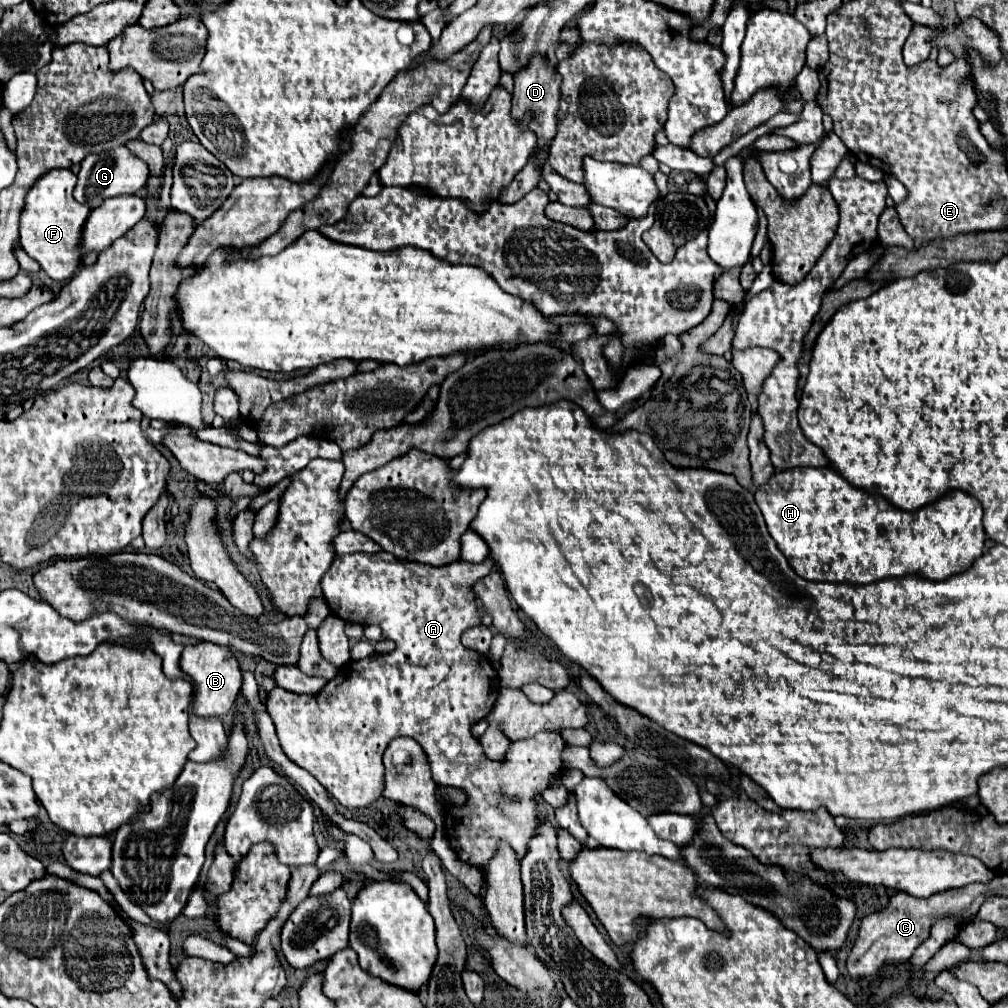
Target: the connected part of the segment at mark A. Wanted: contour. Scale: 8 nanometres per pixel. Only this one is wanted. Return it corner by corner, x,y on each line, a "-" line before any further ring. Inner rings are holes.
387,551
375,555
337,555
321,581
325,601
329,603
331,611
351,623
379,625
383,629
383,637
393,639
397,647
389,655
373,655
353,663
349,661
317,695
299,695
275,687
275,691
267,693
265,699
283,753
293,763
309,771
329,791
329,795
347,809
367,807
381,797
381,757
385,747
399,735
415,739
427,755
433,781
441,787
461,789
467,795
465,805
443,807
443,827
459,861
477,867
483,871
483,875
487,875
487,863
497,851
499,841
507,841
515,853
519,853
519,861
527,853
529,839
533,839
541,827
535,795
549,787
551,775
563,773
561,751
565,747
565,741
559,733
539,733
531,739
512,742
505,759
493,761
487,759
479,739
471,733
471,727
485,719
497,701
499,675
485,655
463,647
459,637
469,627
481,623
475,591
471,591
471,587
479,579
487,577
493,567
495,563
489,557
483,563
467,563
459,559
443,567
431,567
397,559

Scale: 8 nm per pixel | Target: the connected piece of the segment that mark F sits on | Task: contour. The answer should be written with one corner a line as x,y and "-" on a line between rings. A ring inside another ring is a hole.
55,169
43,175
27,193
27,205
21,213
21,245
25,253
35,259
41,269
55,281
67,281
81,265
79,243
83,225
91,209
73,199
77,177
69,169

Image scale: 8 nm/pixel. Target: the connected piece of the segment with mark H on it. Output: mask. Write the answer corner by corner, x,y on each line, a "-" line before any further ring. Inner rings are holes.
797,467
779,471
755,493
755,501
779,551
787,557
795,573
807,581
867,585
881,579
897,579
907,573
929,581
943,581
959,571
967,571
967,567
971,567
971,563
981,555
985,541
981,503
963,491
951,491
919,511
899,511
881,495
867,495
867,491
851,487
851,483
831,467

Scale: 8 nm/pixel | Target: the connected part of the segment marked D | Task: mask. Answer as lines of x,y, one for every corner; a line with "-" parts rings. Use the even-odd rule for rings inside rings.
535,55
533,61
529,63
529,67
523,69
515,77
515,93
513,93
511,115
515,115
515,119
523,119
525,113
531,113
529,127
537,135
535,149
547,147
549,141
553,141
553,137
557,135
557,123
559,123
559,117
557,117
557,111
559,111
559,85
561,85
559,75
555,75
555,69
549,65
549,61
539,57
539,55

